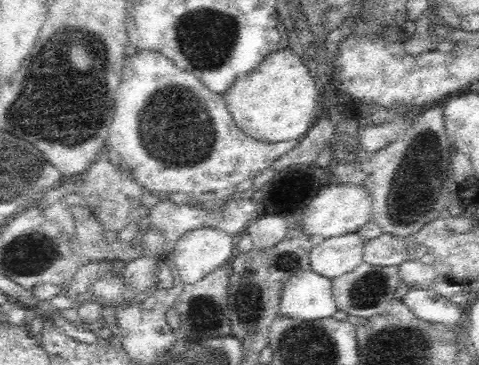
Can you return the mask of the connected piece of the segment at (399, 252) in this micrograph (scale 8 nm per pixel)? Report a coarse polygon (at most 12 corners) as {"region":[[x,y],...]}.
{"region":[[394,236],[368,240],[362,260],[398,268],[412,258],[410,240]]}

